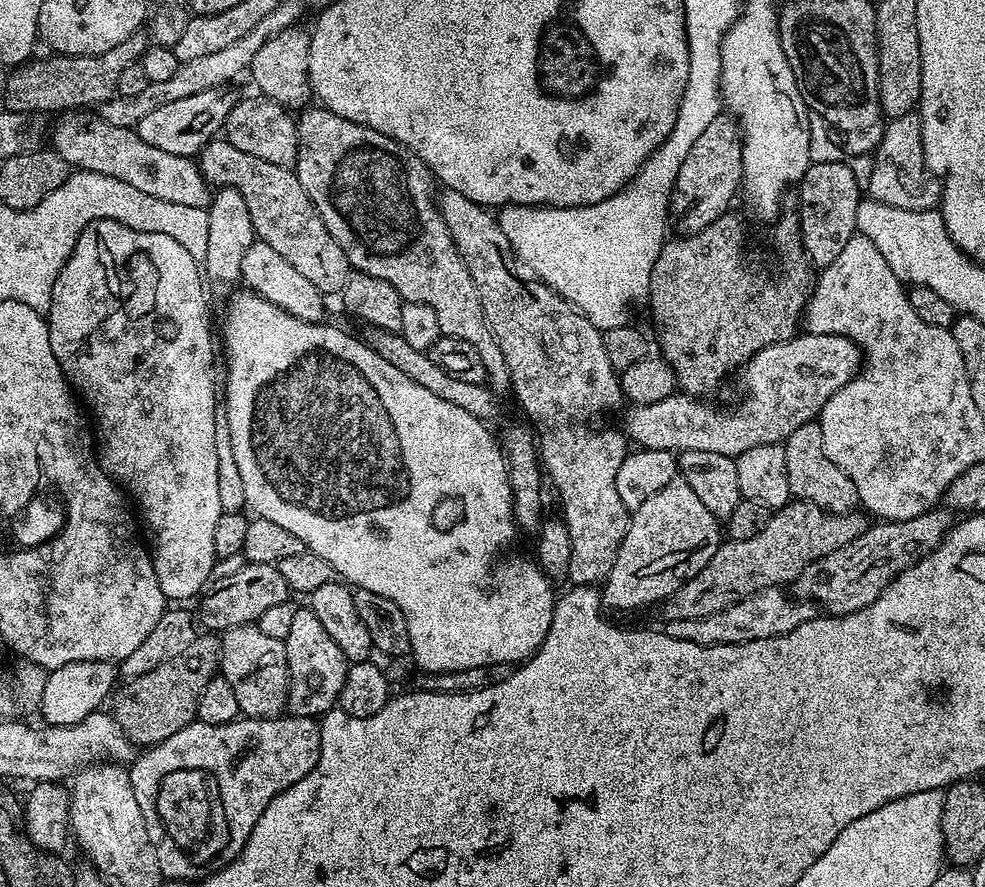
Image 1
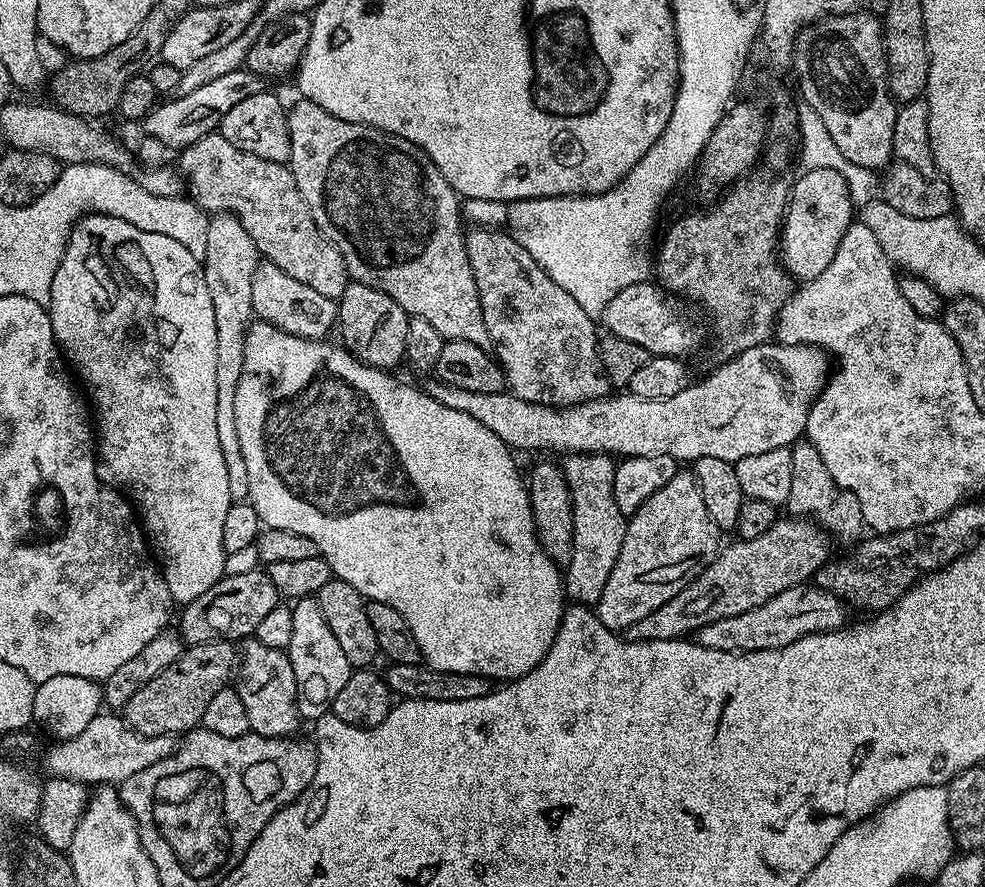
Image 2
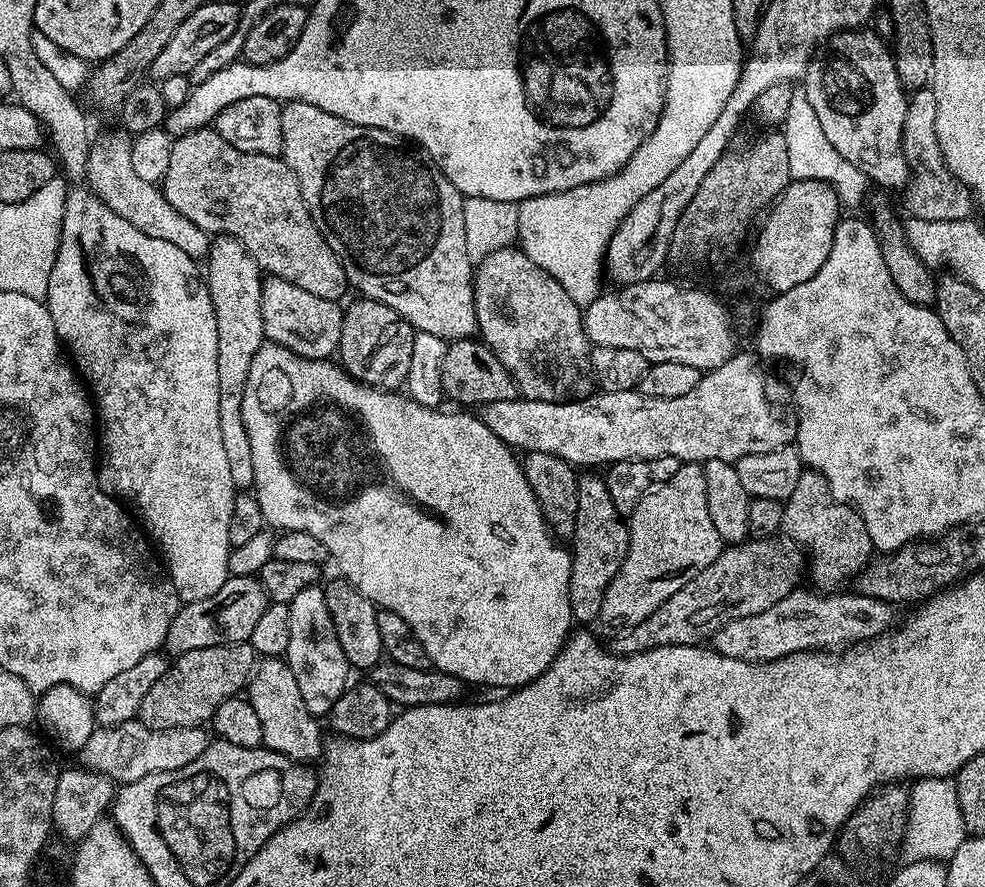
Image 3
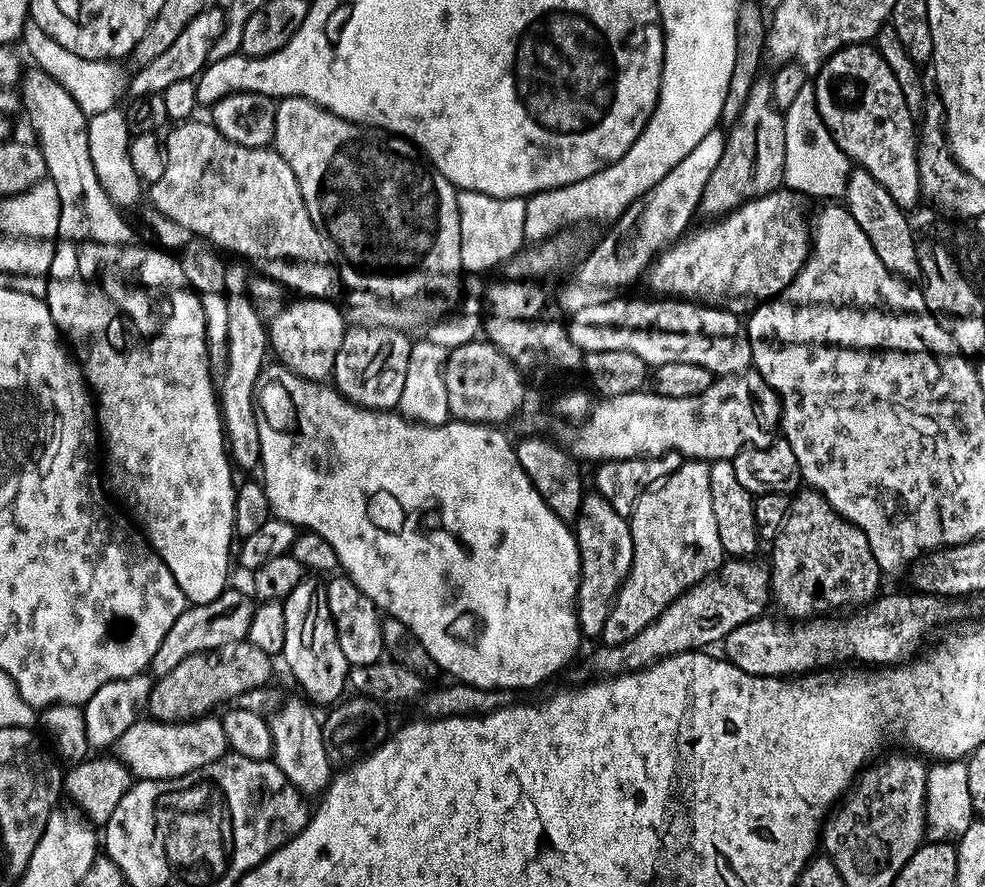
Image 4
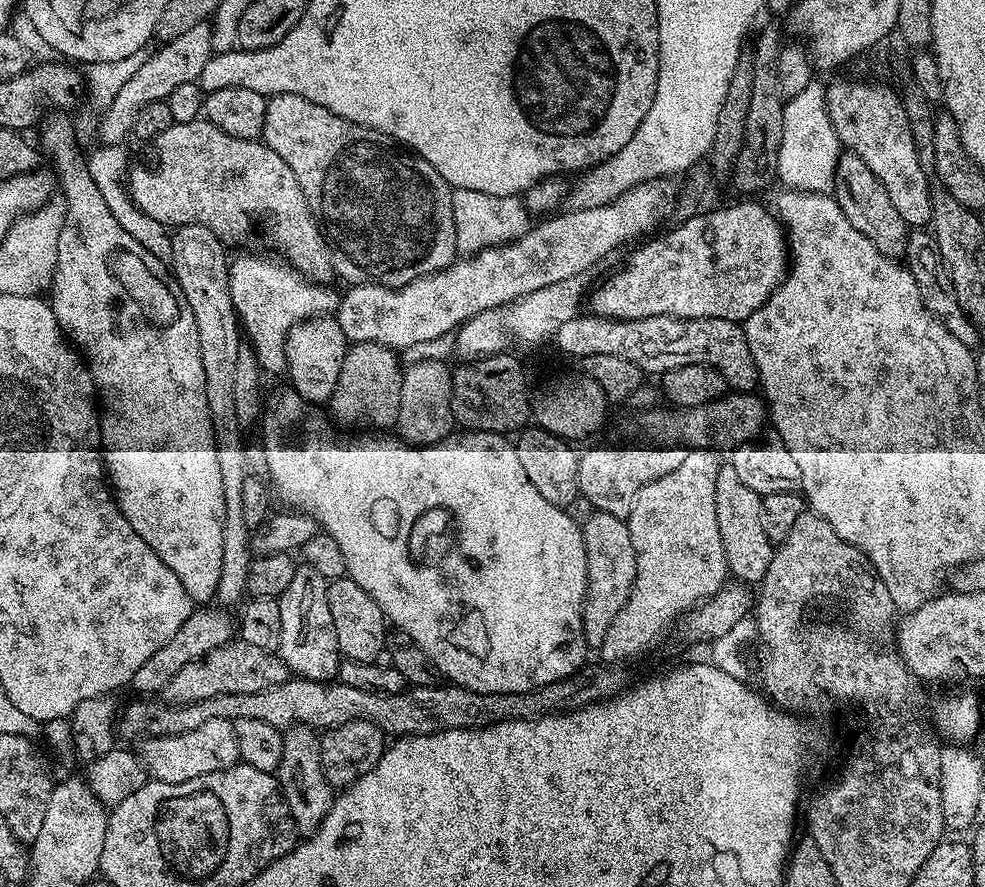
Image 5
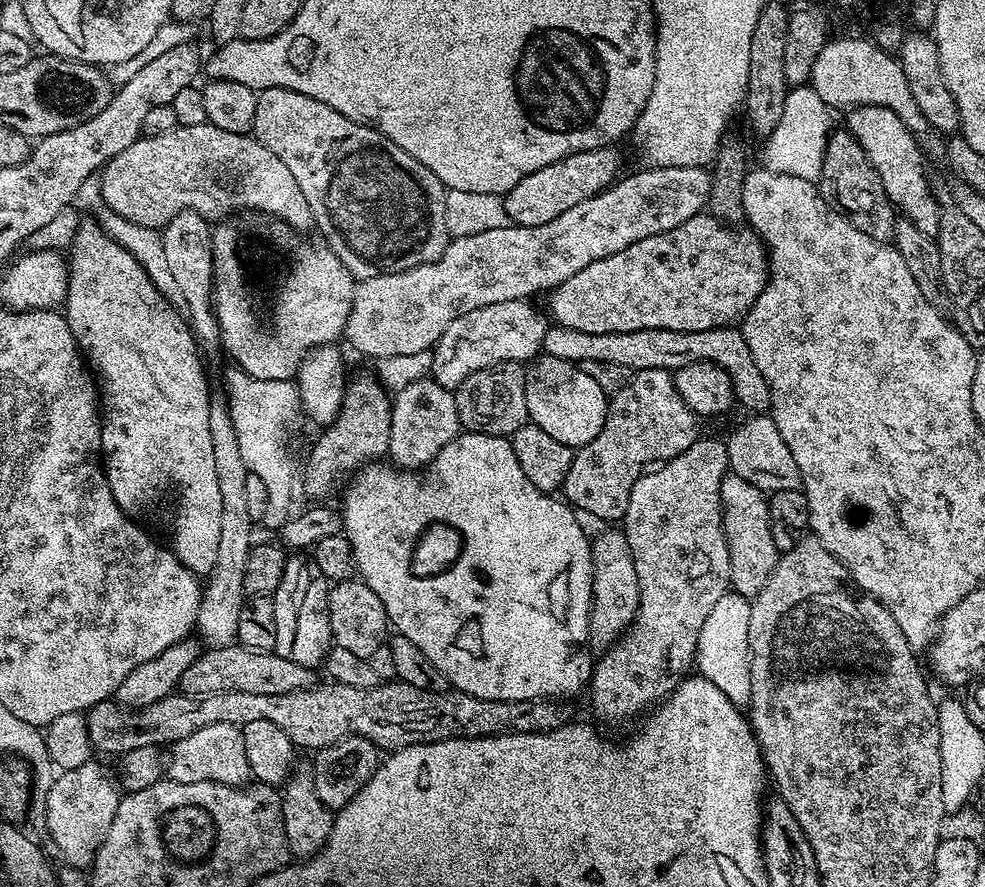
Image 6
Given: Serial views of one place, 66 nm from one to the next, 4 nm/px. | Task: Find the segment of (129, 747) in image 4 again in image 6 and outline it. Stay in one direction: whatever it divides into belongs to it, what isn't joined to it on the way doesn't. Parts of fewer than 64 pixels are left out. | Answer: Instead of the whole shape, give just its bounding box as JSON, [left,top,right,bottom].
[166,722,252,786]

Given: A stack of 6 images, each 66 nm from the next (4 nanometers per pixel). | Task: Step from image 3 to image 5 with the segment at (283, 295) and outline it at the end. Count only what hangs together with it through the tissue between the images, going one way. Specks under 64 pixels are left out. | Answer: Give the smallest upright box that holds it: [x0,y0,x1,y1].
[286,314,350,405]

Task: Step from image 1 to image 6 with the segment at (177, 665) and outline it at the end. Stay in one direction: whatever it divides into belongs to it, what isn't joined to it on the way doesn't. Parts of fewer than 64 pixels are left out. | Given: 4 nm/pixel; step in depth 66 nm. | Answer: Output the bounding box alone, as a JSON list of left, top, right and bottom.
[178,642,317,694]

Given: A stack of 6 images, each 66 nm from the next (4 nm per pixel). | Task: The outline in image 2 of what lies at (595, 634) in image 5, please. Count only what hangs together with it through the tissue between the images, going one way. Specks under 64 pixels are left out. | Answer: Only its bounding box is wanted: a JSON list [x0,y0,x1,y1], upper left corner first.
[563,454,628,606]

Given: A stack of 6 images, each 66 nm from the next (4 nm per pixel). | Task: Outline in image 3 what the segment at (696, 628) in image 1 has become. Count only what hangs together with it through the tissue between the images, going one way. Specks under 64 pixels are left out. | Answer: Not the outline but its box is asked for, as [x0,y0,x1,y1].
[710,590,894,664]

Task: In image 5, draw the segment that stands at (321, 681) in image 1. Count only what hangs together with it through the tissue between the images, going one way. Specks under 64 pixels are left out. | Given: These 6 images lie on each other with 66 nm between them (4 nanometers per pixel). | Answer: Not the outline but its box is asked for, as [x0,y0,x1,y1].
[278,563,340,681]

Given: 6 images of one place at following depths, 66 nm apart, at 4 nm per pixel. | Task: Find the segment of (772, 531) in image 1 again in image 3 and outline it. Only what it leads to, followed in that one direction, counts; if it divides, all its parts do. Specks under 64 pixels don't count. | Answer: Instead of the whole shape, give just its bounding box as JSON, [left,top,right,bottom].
[611,538,806,656]

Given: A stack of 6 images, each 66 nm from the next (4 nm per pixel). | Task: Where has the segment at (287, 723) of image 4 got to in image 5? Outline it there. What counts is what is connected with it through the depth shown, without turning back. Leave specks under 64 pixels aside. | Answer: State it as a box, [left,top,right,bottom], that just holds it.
[278,726,334,833]

